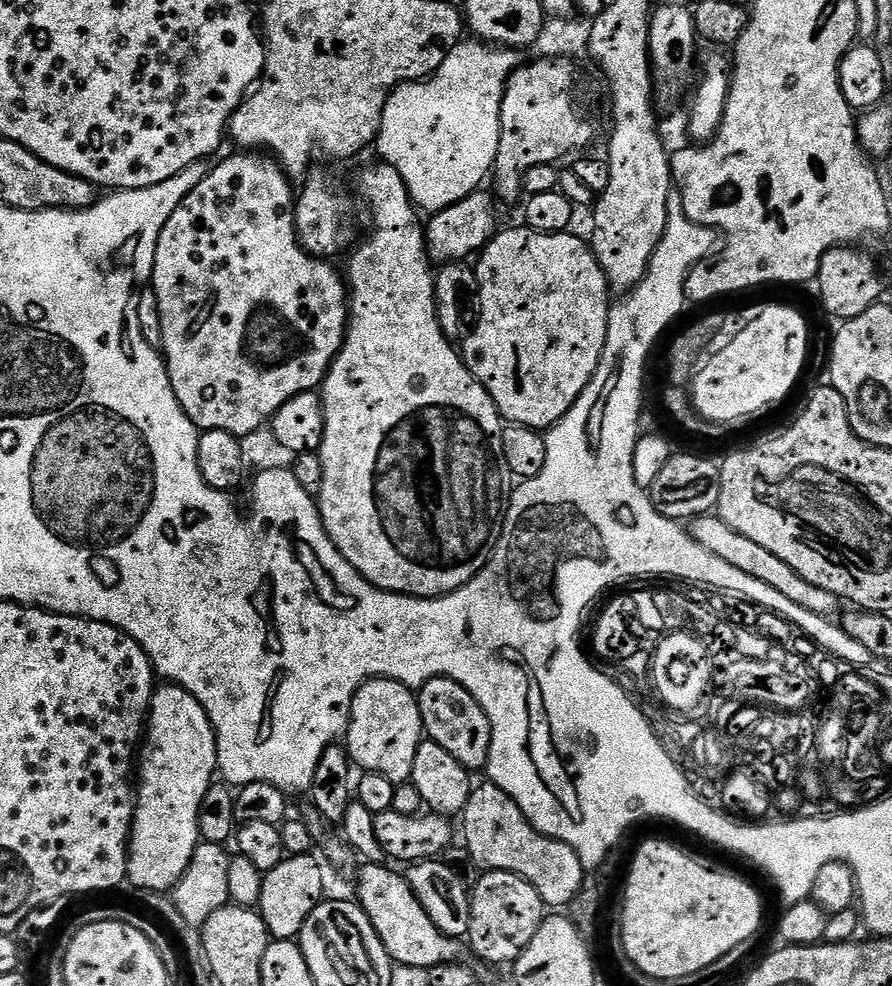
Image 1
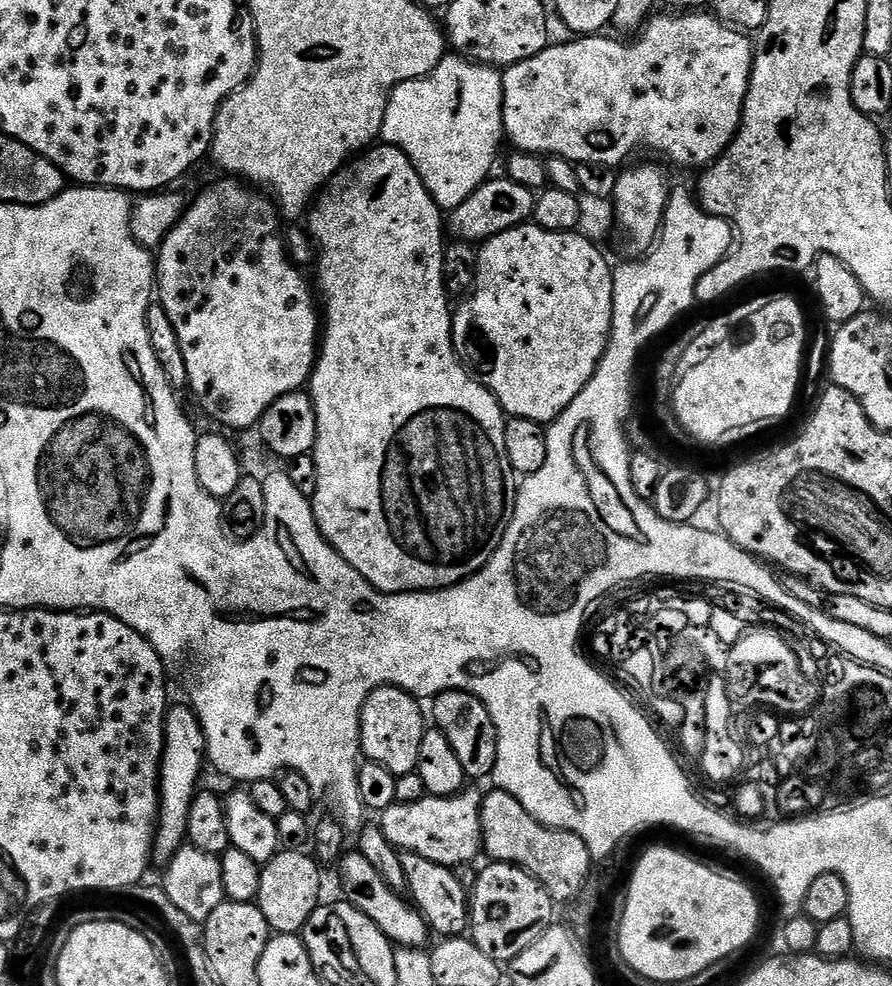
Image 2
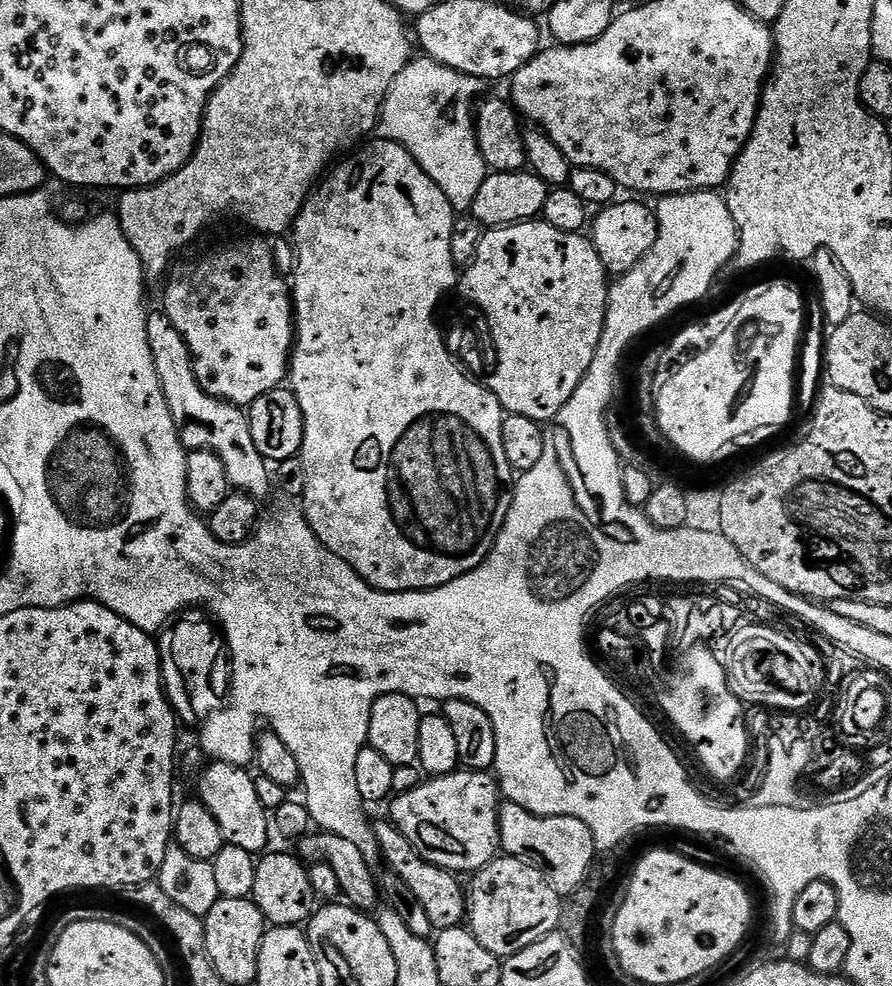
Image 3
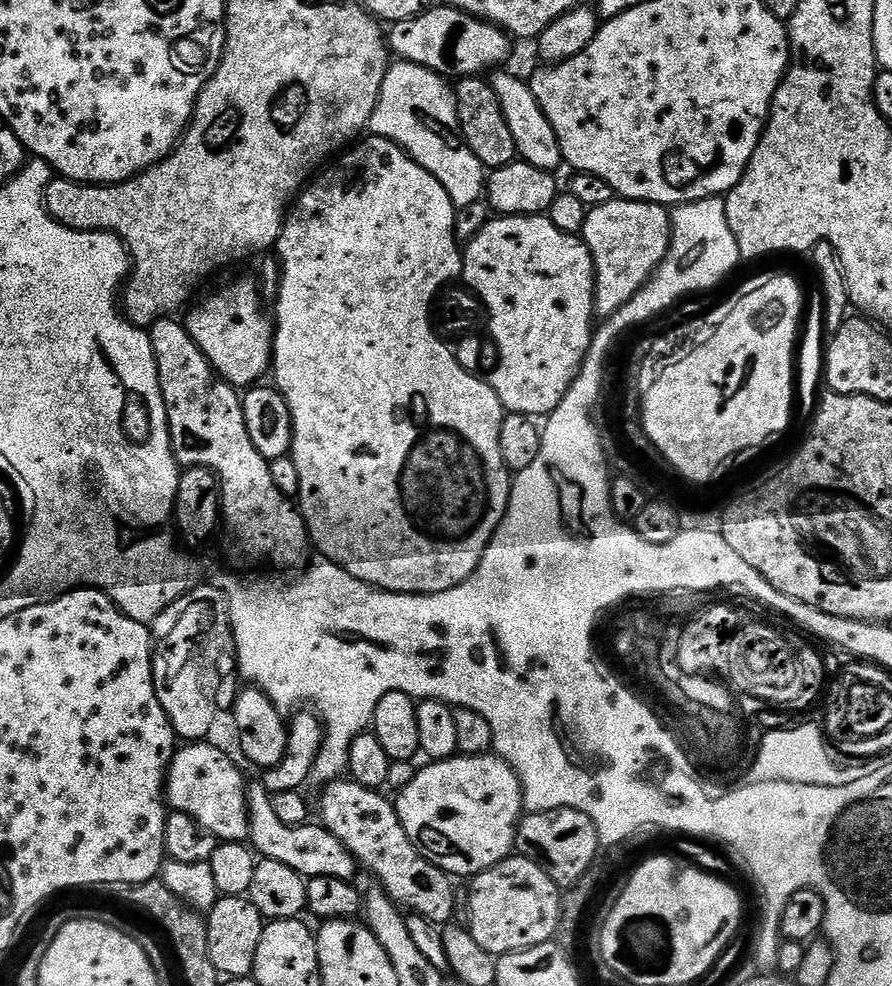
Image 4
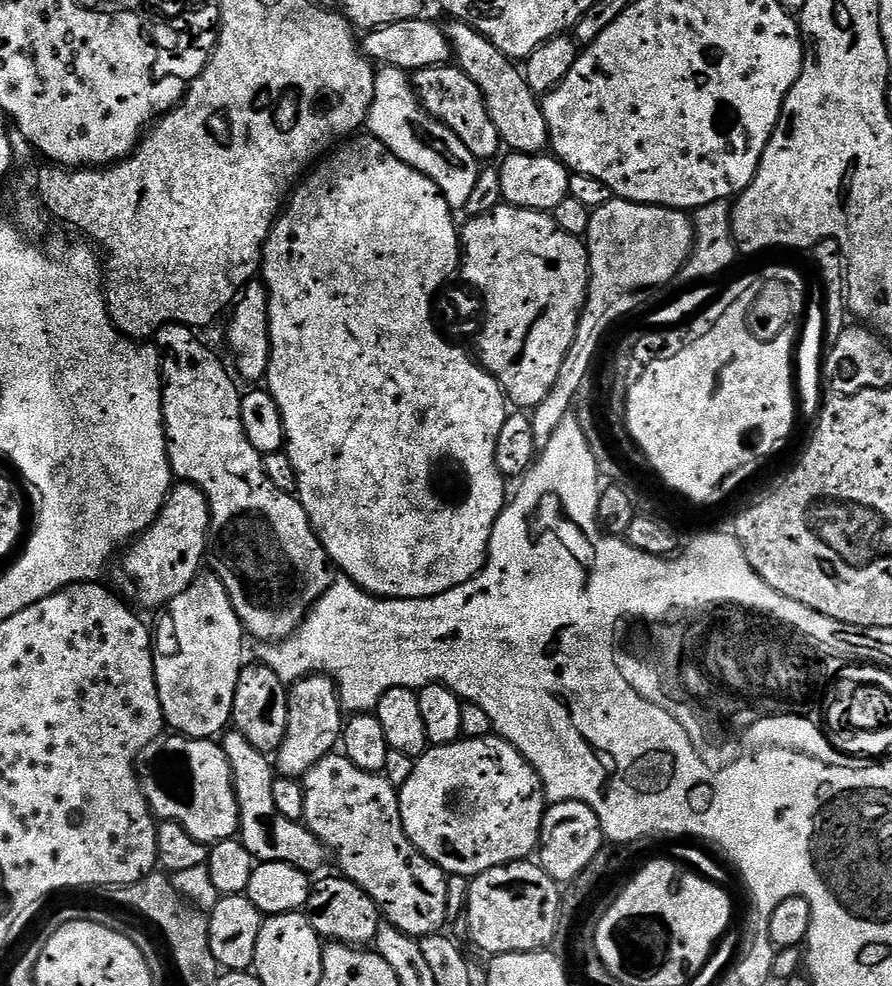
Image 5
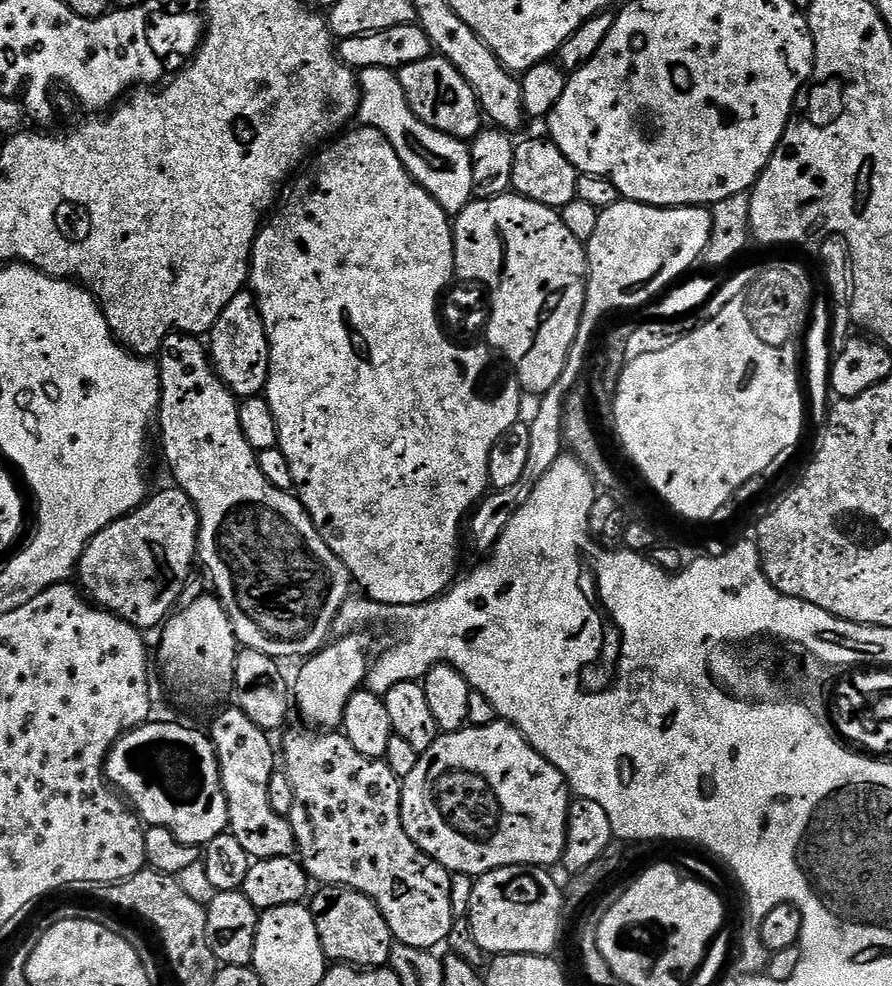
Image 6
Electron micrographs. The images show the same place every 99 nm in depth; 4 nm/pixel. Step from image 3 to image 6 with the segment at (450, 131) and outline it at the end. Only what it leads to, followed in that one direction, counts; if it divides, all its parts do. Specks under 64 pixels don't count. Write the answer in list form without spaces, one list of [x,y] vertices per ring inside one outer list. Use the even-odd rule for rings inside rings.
[[[366,68],[359,73],[362,89],[358,120],[361,125],[382,133],[394,146],[404,168],[442,206],[442,210],[455,214],[472,203],[472,154],[463,140],[455,140],[422,122],[410,110],[406,94],[400,85],[400,77],[391,68]]]

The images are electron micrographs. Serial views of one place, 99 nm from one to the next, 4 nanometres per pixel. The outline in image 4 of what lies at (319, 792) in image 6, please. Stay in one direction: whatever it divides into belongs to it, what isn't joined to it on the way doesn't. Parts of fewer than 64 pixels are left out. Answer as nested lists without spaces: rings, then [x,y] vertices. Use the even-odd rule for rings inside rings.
[[[341,778],[331,785],[332,788],[324,796],[324,801],[320,804],[319,823],[327,828],[357,862],[361,869],[376,875],[375,879],[386,890],[388,897],[400,905],[401,909],[417,916],[425,916],[437,926],[444,926],[453,919],[452,911],[456,908],[456,896],[452,893],[453,881],[447,872],[442,871],[438,866],[434,866],[424,857],[410,842],[406,830],[402,830],[402,822],[396,813],[396,805],[391,799],[387,800],[383,791],[367,788],[351,778]]]

